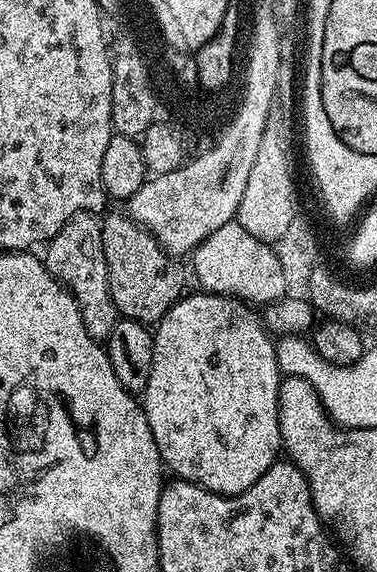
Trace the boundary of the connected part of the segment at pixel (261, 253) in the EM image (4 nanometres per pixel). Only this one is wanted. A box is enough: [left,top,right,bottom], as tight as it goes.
[190,220,287,304]

